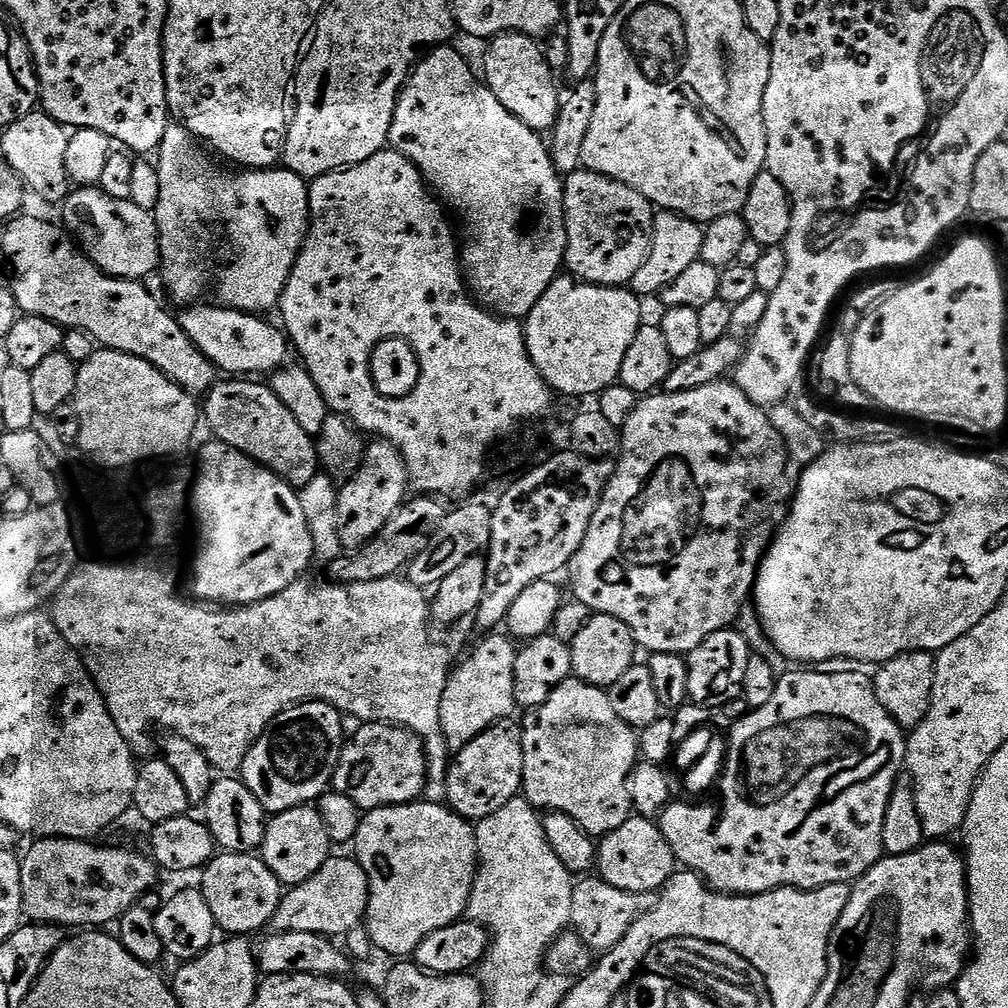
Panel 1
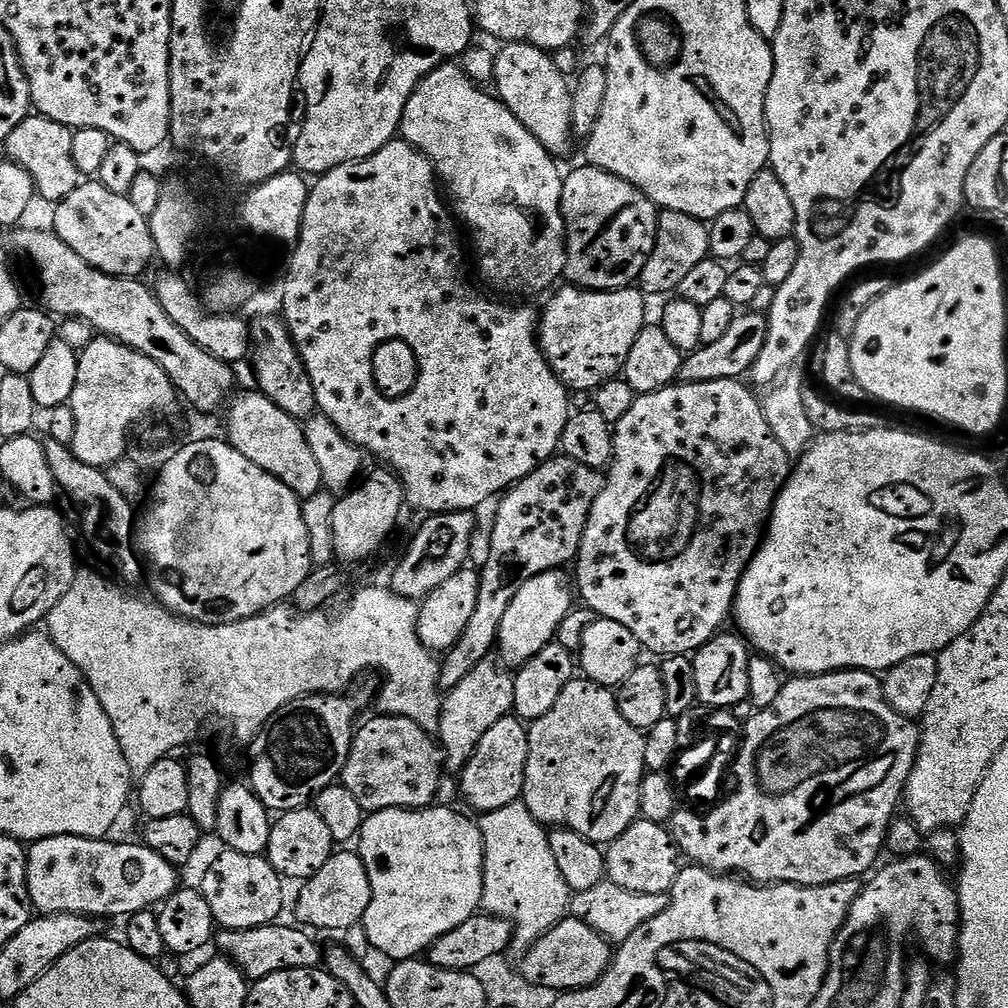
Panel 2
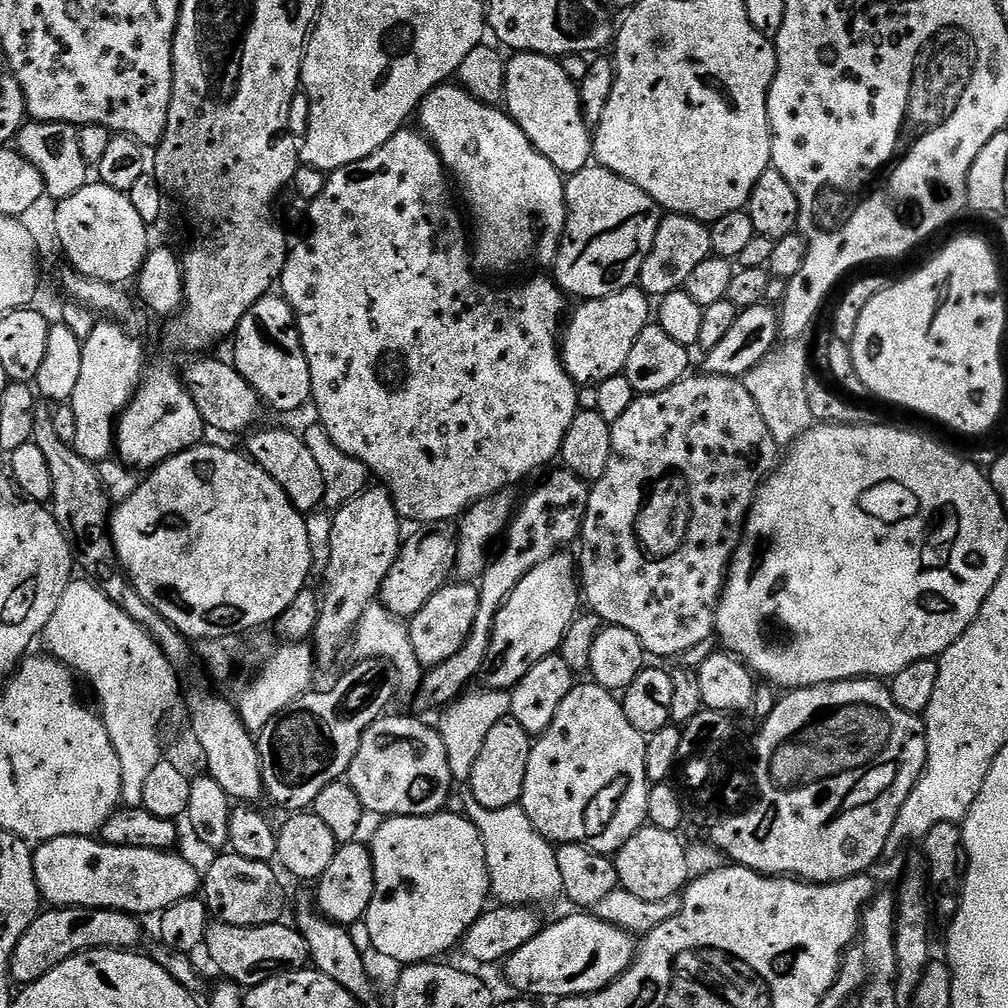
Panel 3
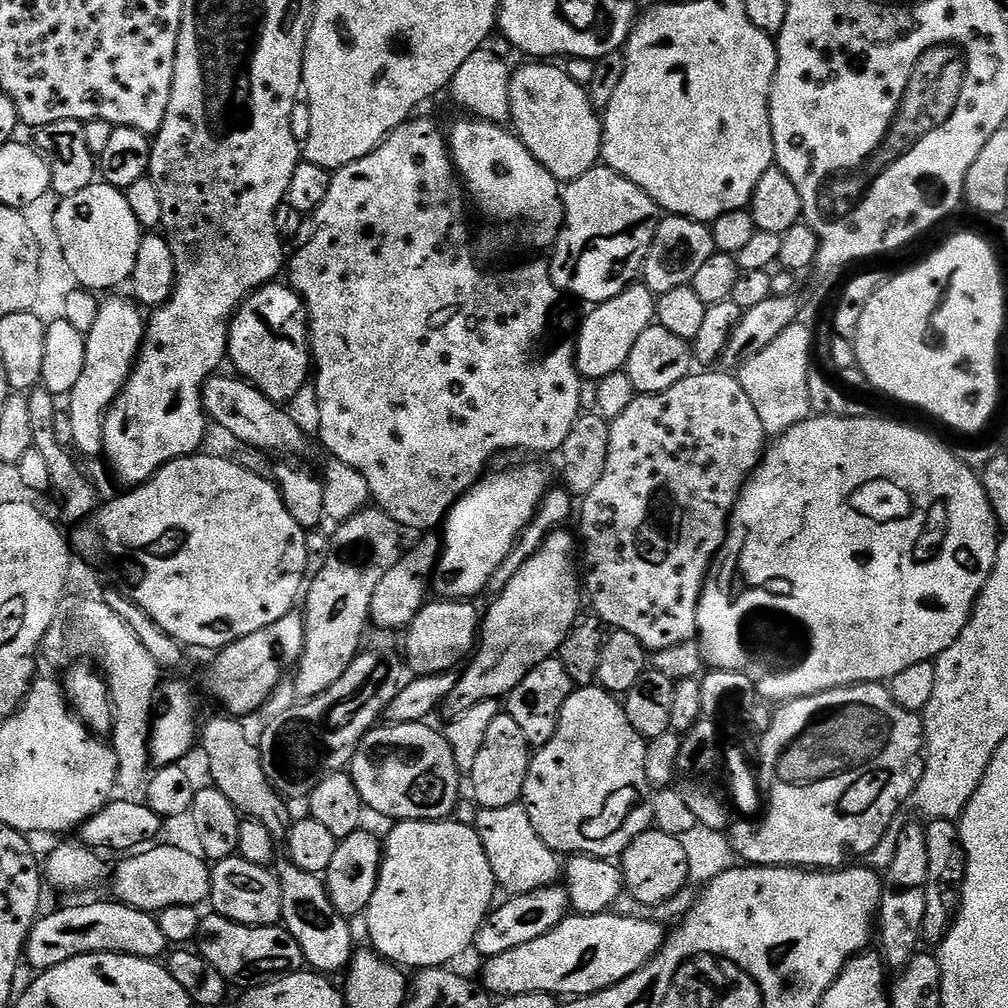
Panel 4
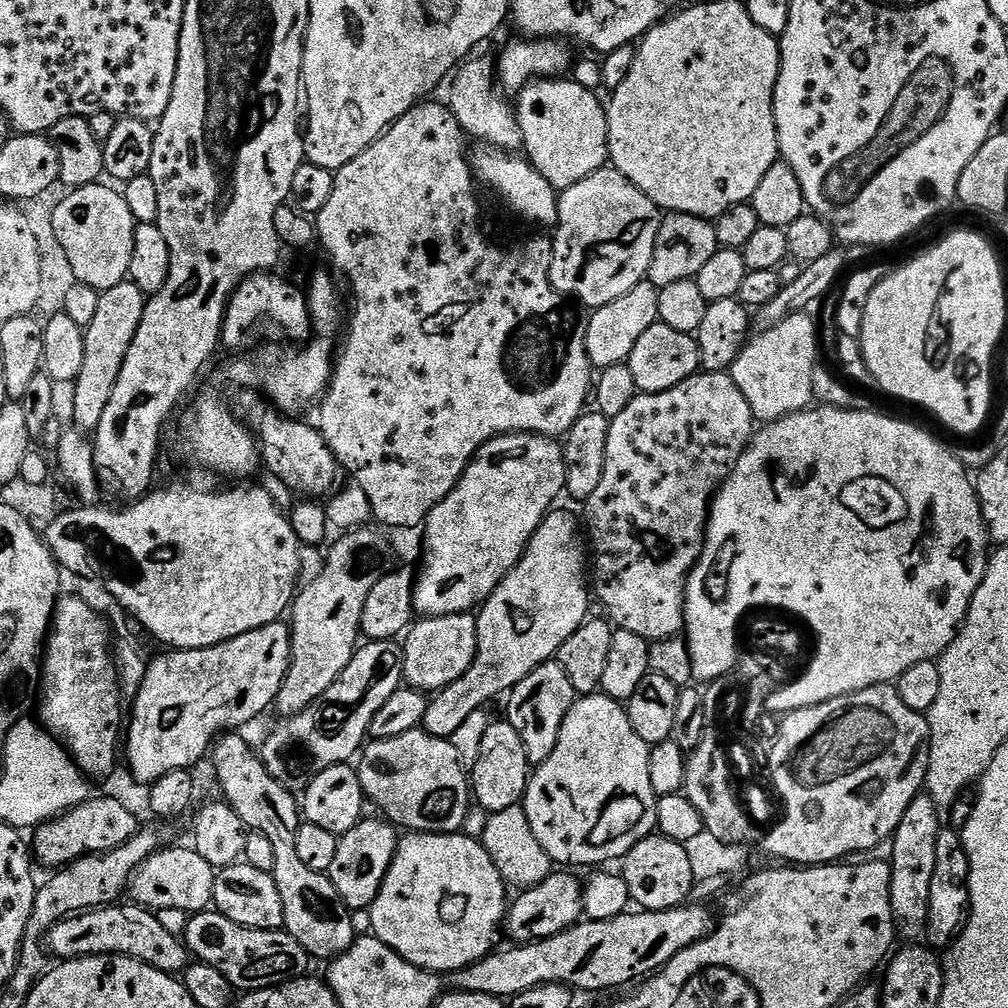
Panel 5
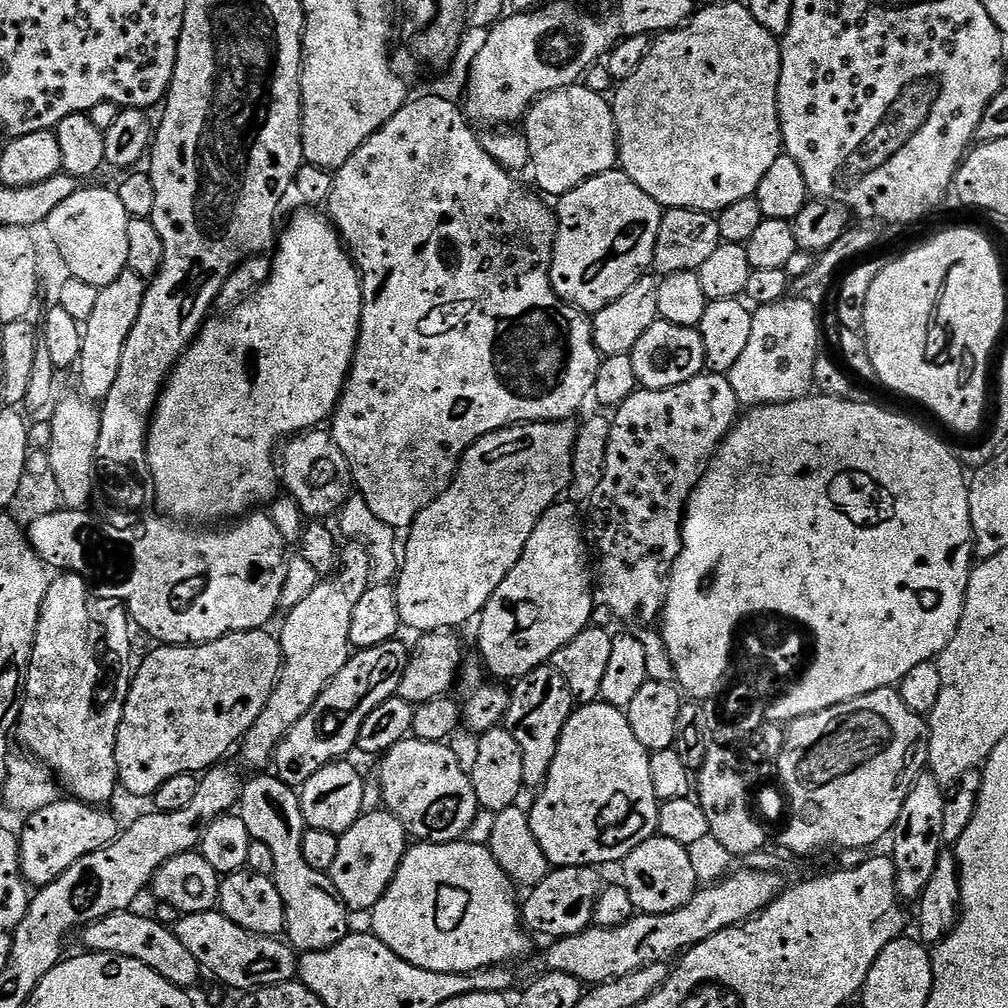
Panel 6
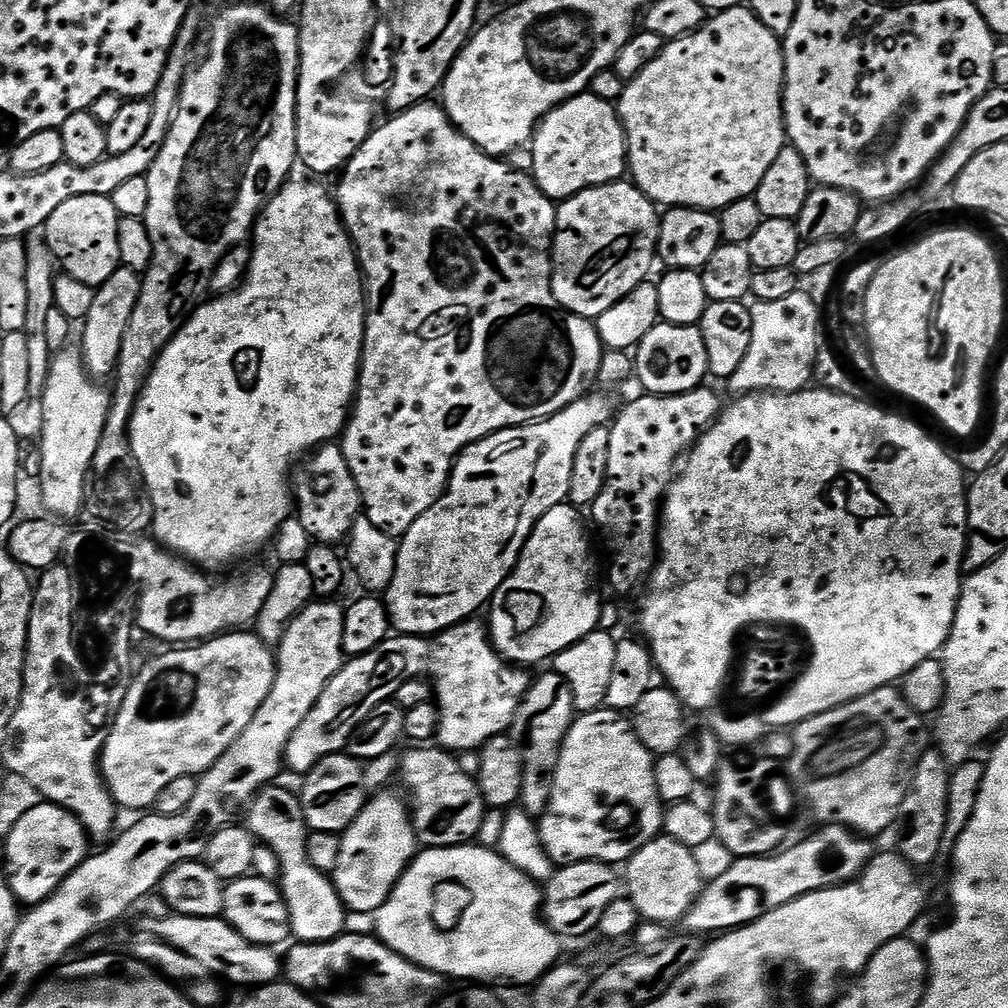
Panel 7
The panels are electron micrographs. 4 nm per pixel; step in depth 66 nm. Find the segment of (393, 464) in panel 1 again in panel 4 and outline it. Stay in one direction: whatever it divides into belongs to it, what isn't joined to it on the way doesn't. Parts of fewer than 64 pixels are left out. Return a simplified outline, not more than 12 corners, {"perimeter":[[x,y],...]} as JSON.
{"perimeter":[[378,507],[335,527],[302,600],[297,697],[360,655],[370,598],[402,555]]}

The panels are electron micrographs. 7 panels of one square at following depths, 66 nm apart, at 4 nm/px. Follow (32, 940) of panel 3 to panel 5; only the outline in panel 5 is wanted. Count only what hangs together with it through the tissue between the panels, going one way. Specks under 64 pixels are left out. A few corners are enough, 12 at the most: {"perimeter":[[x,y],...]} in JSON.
{"perimeter":[[143,906],[94,908],[46,934],[57,961],[129,956],[183,973],[190,953]]}

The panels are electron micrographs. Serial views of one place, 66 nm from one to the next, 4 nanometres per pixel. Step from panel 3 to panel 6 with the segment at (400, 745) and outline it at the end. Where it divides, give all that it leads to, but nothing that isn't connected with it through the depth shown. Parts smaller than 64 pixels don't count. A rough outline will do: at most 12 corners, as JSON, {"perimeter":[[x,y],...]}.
{"perimeter":[[447,743],[383,753],[383,807],[417,841],[455,844],[482,809]]}

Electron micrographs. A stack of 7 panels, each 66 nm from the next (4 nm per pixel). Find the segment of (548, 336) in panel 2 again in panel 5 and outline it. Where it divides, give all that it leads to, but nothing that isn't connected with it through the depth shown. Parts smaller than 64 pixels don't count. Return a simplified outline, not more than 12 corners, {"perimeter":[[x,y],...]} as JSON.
{"perimeter":[[646,278],[587,317],[593,369],[630,358],[660,319]]}

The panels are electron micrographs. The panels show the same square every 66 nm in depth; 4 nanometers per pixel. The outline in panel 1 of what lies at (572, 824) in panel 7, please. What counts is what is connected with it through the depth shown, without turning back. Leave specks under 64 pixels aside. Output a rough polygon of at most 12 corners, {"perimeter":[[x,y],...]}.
{"perimeter":[[569,678],[522,720],[522,795],[593,838],[634,812],[637,733]]}

